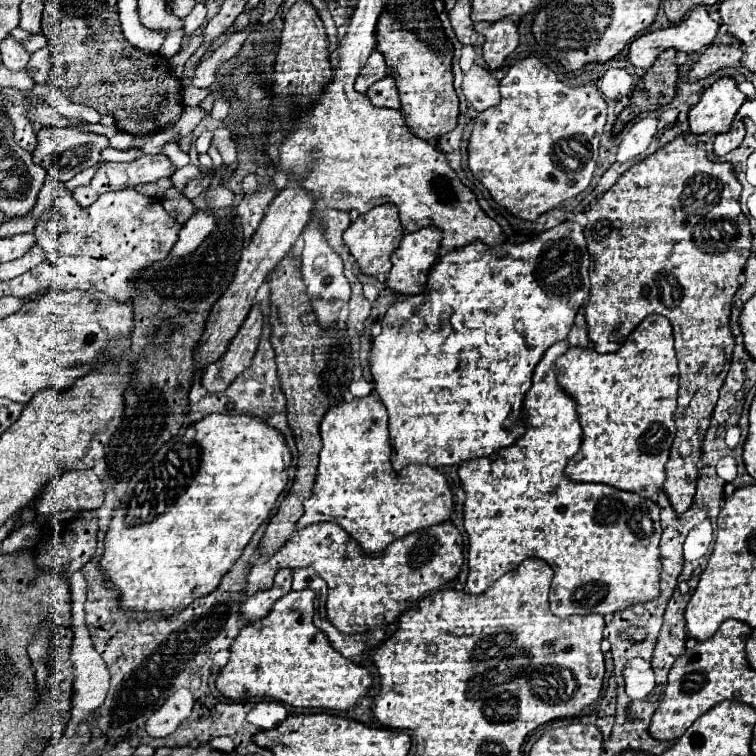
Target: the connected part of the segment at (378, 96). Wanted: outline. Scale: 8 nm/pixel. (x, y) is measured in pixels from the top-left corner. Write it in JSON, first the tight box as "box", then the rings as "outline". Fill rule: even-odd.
{"box":[368,76,400,108],"outline":[[[386,76],[382,80],[378,80],[376,84],[372,84],[368,88],[368,98],[374,106],[386,106],[386,108],[400,108],[400,96],[398,96],[398,88],[396,82]]]}

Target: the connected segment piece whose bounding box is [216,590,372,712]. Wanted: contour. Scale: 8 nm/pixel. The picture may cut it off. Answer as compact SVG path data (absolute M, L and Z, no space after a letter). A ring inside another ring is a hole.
M300 590L300 592L288 592L282 596L270 610L270 614L264 620L252 622L242 628L242 632L236 636L236 640L230 646L230 660L220 670L216 688L230 700L246 700L246 698L270 698L276 702L284 702L296 708L322 708L322 710L350 710L362 696L368 694L372 688L372 674L352 660L344 658L340 652L336 652L326 634L318 630L312 624L314 616L314 592L312 590Z

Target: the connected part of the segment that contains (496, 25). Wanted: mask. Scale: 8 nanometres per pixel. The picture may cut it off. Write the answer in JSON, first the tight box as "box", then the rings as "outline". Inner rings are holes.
{"box":[474,18,518,70],"outline":[[[502,18],[498,22],[476,22],[474,28],[484,34],[486,42],[482,46],[484,60],[490,70],[498,70],[504,60],[518,46],[518,28],[510,18]]]}

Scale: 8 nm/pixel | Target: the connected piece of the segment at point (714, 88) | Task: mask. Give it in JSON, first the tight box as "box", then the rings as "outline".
{"box":[688,78,746,134],"outline":[[[720,78],[704,90],[700,102],[690,108],[688,124],[692,134],[722,134],[730,124],[746,96],[736,88],[732,78]]]}

